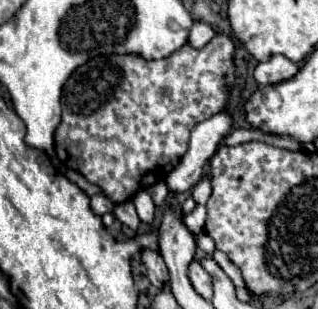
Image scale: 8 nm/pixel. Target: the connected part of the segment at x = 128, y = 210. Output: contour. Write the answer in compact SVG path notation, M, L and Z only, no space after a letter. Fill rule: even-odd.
M125 201L123 205L115 205L113 215L115 215L115 219L119 219L119 221L125 223L127 227L131 227L133 231L139 229L139 217L137 217L135 205L133 205L131 201Z

